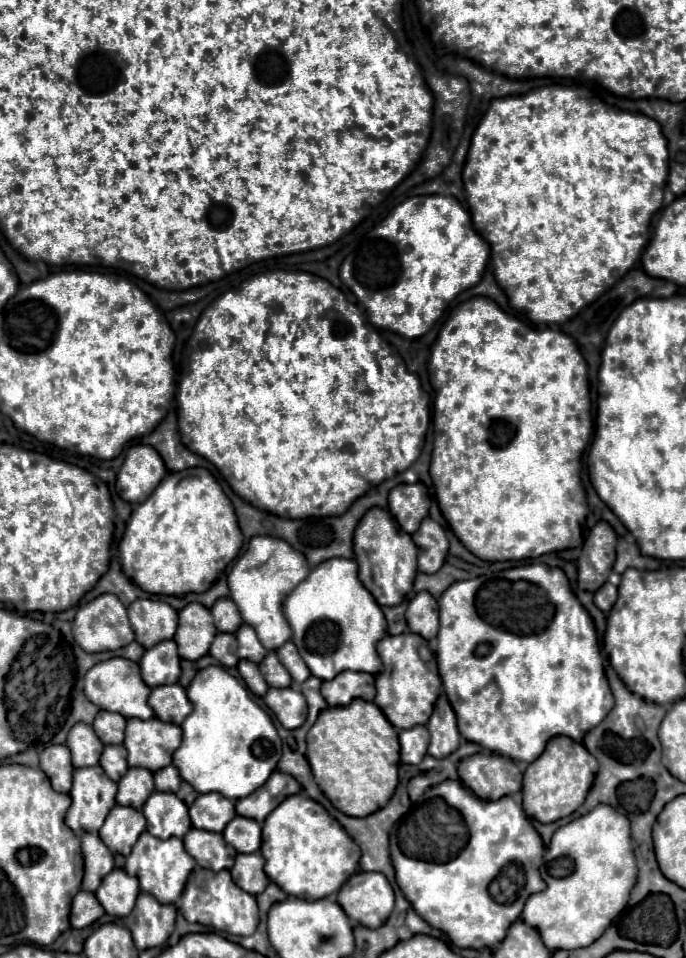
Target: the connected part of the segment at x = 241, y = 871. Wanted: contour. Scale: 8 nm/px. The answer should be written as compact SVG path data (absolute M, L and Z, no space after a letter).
M239 853L235 865L231 867L233 881L247 893L259 895L269 883L269 877L263 871L263 855L261 853Z

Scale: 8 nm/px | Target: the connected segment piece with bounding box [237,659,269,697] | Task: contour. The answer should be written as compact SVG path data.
M241 659L239 665L237 665L237 669L239 669L239 675L243 677L245 685L247 685L255 695L263 697L263 695L267 693L269 685L267 685L267 681L263 681L263 675L259 673L259 667L257 667L253 661Z

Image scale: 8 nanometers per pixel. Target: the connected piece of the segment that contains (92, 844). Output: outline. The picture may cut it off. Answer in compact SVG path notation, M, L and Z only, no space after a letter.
M85 833L81 837L81 851L83 851L83 859L85 859L83 889L93 893L99 887L101 879L109 871L113 871L113 867L115 867L113 855L97 833Z

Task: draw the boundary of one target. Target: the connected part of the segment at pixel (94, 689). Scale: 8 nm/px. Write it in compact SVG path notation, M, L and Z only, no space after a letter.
M113 657L113 659L101 661L95 667L91 667L85 675L85 695L87 695L87 699L91 703L99 705L101 709L121 713L127 719L129 717L139 717L139 719L151 719L153 717L153 709L147 703L149 693L151 693L151 689L141 679L139 665L135 661L129 661L129 659L123 659L123 657Z

